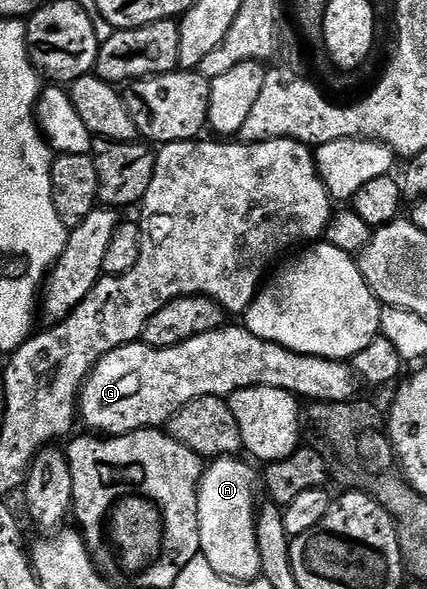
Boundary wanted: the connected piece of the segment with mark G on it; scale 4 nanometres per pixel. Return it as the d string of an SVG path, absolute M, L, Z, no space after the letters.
M225 324L217 330L187 338L177 346L157 348L147 346L143 340L137 340L122 348L114 348L114 352L106 352L106 356L98 360L98 364L88 373L88 378L80 387L78 418L96 436L132 434L135 430L163 427L183 406L190 404L190 400L206 396L227 399L234 392L255 386L285 390L295 394L297 399L308 398L309 403L351 402L357 397L358 379L347 361L299 354L270 340L254 336L254 332L250 332L243 324Z

